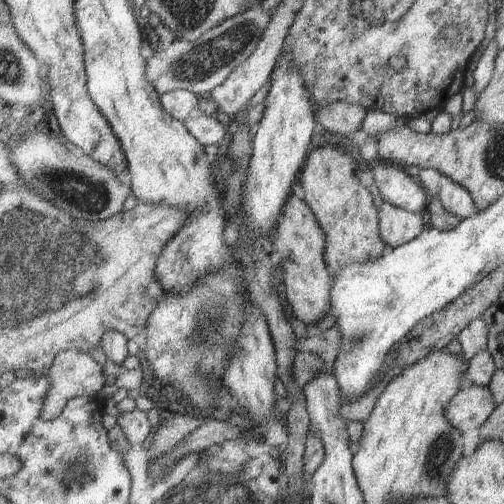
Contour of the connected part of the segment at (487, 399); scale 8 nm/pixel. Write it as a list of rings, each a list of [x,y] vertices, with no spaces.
[[[468,383],[446,406],[449,422],[461,432],[481,428],[496,409],[496,400],[489,387]]]

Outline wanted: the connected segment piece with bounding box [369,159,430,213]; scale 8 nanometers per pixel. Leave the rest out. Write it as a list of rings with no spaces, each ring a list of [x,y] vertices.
[[[382,159],[375,160],[369,167],[383,202],[411,212],[427,209],[430,204],[428,192],[405,170]]]

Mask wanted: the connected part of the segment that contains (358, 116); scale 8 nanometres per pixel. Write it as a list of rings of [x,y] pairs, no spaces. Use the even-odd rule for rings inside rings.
[[[341,101],[328,107],[317,108],[317,122],[327,132],[338,132],[354,140],[354,136],[362,129],[368,110],[361,105]]]

